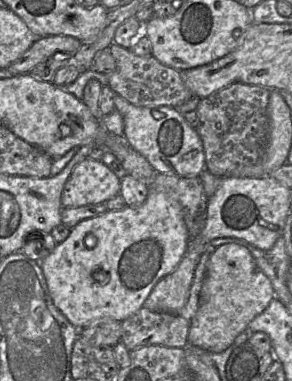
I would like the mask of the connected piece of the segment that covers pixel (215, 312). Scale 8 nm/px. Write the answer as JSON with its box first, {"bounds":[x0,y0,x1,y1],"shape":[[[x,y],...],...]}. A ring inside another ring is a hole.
{"bounds":[188,243,275,353],"shape":[[[227,243],[212,249],[202,284],[199,306],[190,321],[188,346],[213,353],[226,350],[249,323],[262,313],[275,297],[269,278],[257,266],[250,251],[239,244]]]}

